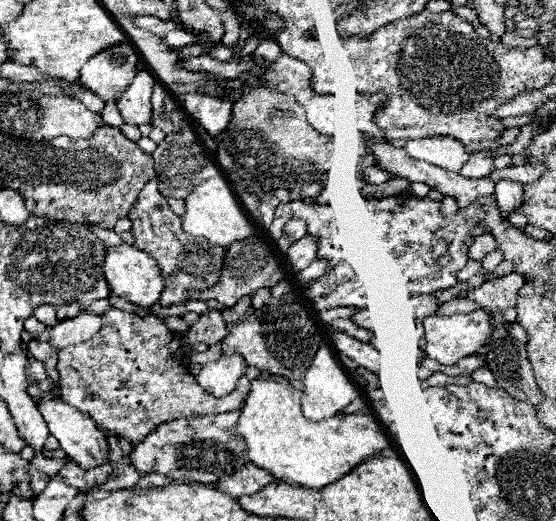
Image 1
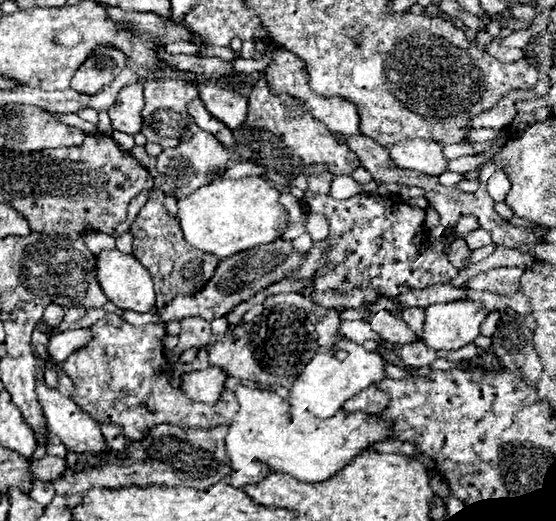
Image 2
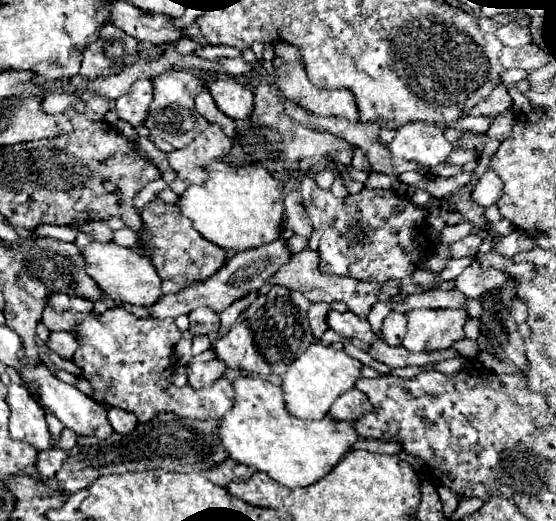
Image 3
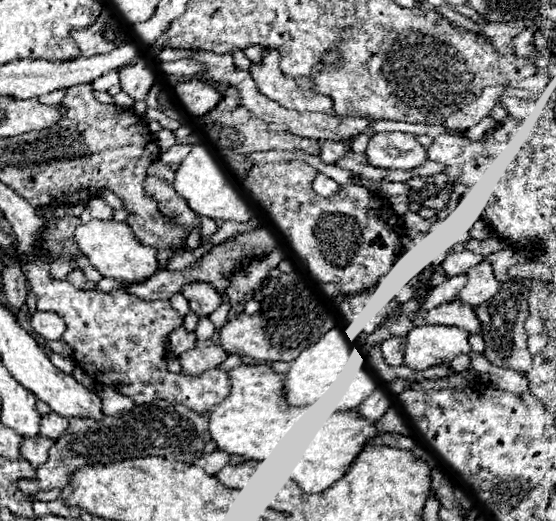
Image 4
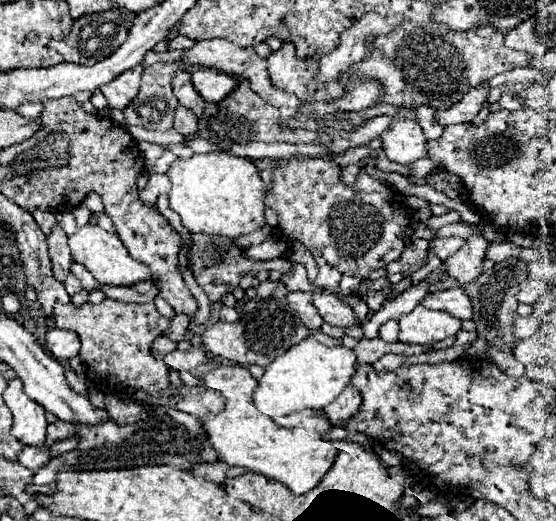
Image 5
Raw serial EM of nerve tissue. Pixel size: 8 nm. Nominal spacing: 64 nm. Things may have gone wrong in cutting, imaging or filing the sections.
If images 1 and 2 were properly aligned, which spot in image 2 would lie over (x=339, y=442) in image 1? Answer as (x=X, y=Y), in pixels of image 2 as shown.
(x=345, y=438)

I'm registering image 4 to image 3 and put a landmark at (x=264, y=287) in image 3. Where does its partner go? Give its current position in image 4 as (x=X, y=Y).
(x=276, y=266)

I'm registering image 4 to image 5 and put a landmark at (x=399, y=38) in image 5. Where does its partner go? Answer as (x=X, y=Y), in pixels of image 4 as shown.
(x=393, y=45)

